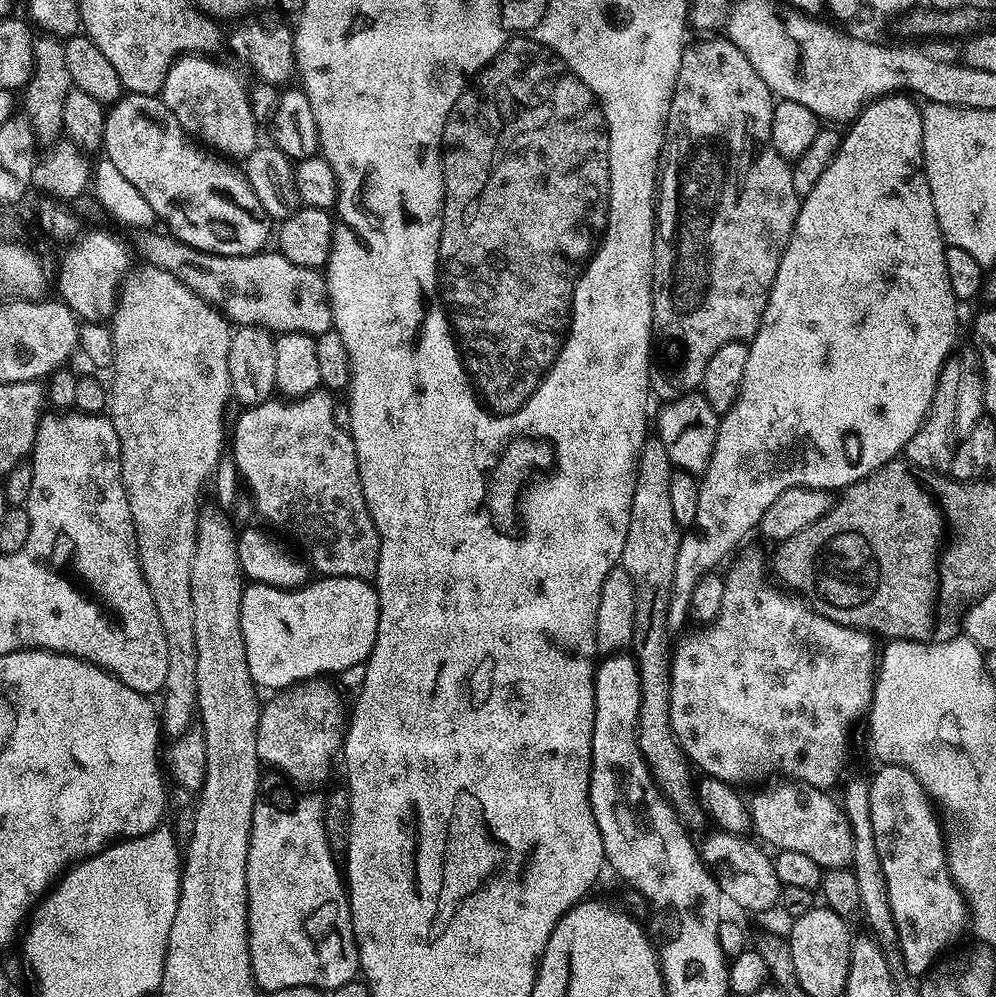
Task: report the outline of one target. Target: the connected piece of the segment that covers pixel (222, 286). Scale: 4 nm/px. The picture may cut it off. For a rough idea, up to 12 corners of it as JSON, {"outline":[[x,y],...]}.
{"outline":[[160,230],[141,254],[273,334],[333,331],[317,269],[276,250],[214,256]]}

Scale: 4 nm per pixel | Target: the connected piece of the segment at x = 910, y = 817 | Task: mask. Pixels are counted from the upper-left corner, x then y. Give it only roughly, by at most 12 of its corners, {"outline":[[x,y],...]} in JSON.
{"outline":[[868,780],[904,972],[920,978],[970,907],[928,791]]}

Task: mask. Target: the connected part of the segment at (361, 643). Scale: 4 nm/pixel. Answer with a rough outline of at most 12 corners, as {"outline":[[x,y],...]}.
{"outline":[[369,581],[249,583],[240,629],[261,689],[363,665]]}

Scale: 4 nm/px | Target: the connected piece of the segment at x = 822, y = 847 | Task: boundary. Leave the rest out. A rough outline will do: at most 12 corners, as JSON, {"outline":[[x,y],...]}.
{"outline":[[772,784],[750,798],[765,845],[821,869],[852,859],[844,809],[823,788]]}

